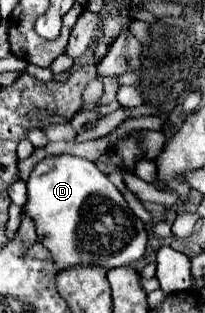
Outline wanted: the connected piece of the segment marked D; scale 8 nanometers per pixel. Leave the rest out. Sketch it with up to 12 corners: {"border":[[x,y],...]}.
{"border":[[90,160],[32,170],[24,212],[56,272],[138,260],[146,226]]}

